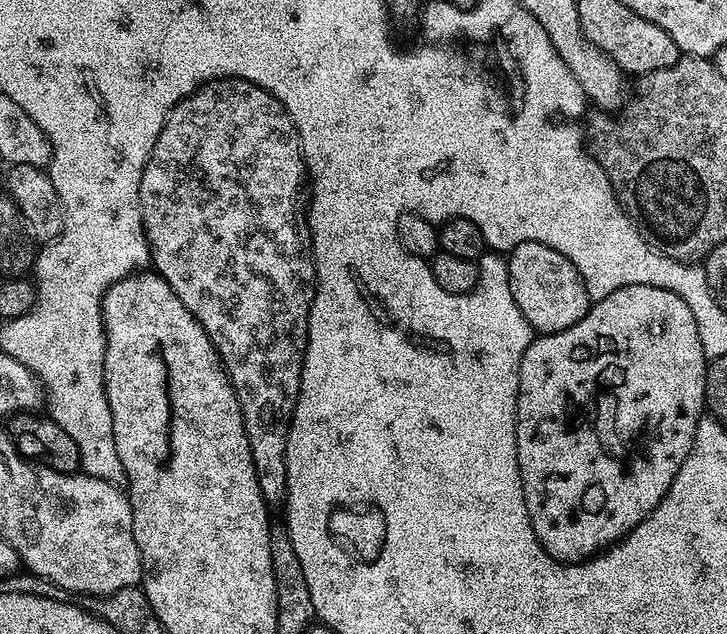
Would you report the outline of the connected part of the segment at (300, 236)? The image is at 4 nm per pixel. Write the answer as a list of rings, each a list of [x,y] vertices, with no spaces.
[[[210,80],[196,89],[191,96],[178,101],[168,114],[158,142],[146,162],[146,170],[140,179],[140,213],[144,223],[144,233],[150,249],[150,264],[159,276],[178,294],[182,306],[194,314],[194,318],[204,327],[210,342],[215,346],[228,380],[236,391],[242,410],[246,434],[250,442],[250,454],[254,458],[254,470],[258,474],[258,490],[269,509],[283,509],[288,498],[288,471],[286,470],[286,442],[292,412],[296,409],[296,399],[300,389],[300,375],[304,351],[308,345],[308,315],[312,299],[316,293],[316,263],[312,257],[312,236],[308,232],[308,221],[302,211],[300,187],[305,187],[304,155],[300,152],[300,139],[294,122],[288,112],[266,90],[245,80]]]

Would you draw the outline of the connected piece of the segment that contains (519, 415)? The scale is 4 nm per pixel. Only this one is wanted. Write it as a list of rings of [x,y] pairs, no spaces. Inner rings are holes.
[[[622,286],[618,290],[614,290],[614,294],[606,294],[606,298],[595,301],[589,307],[587,314],[574,326],[570,326],[561,332],[540,334],[533,339],[531,346],[522,354],[522,362],[520,363],[520,381],[518,382],[518,398],[516,399],[516,457],[518,458],[518,470],[520,471],[522,486],[524,487],[526,510],[530,514],[530,522],[534,526],[534,534],[538,538],[540,545],[555,560],[578,562],[607,548],[609,544],[614,544],[617,540],[627,536],[630,529],[638,526],[638,522],[642,522],[656,509],[658,502],[670,490],[672,480],[678,474],[682,462],[686,462],[686,454],[690,454],[692,444],[696,441],[696,427],[706,412],[704,387],[706,386],[706,374],[708,373],[709,363],[709,357],[705,356],[702,350],[702,338],[698,338],[698,322],[694,322],[694,314],[690,314],[690,306],[686,306],[686,302],[682,302],[682,298],[678,298],[678,294],[674,294],[670,290],[662,290],[658,286]]]

